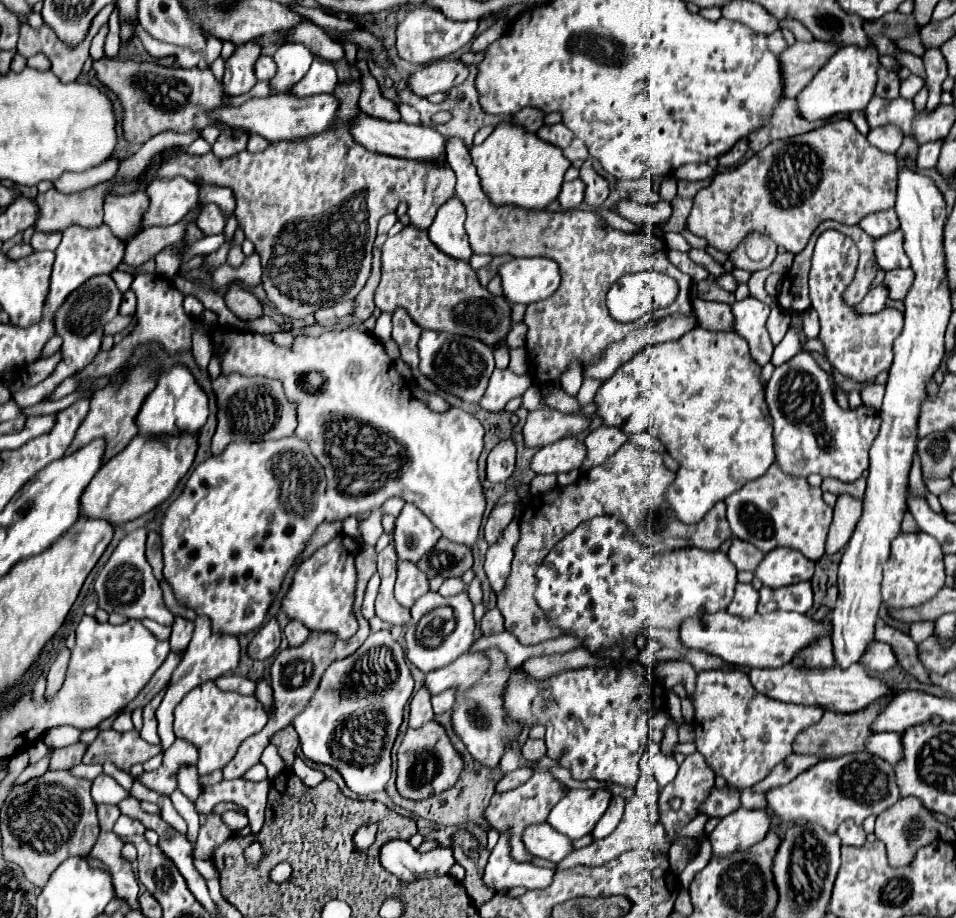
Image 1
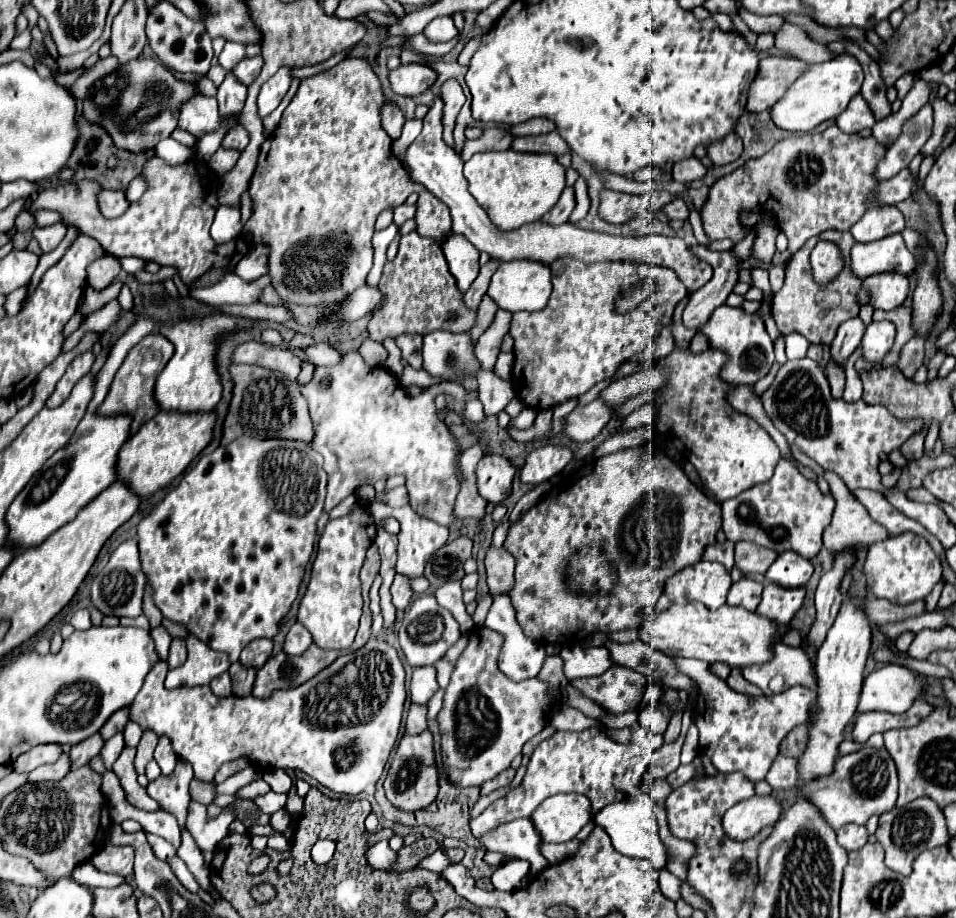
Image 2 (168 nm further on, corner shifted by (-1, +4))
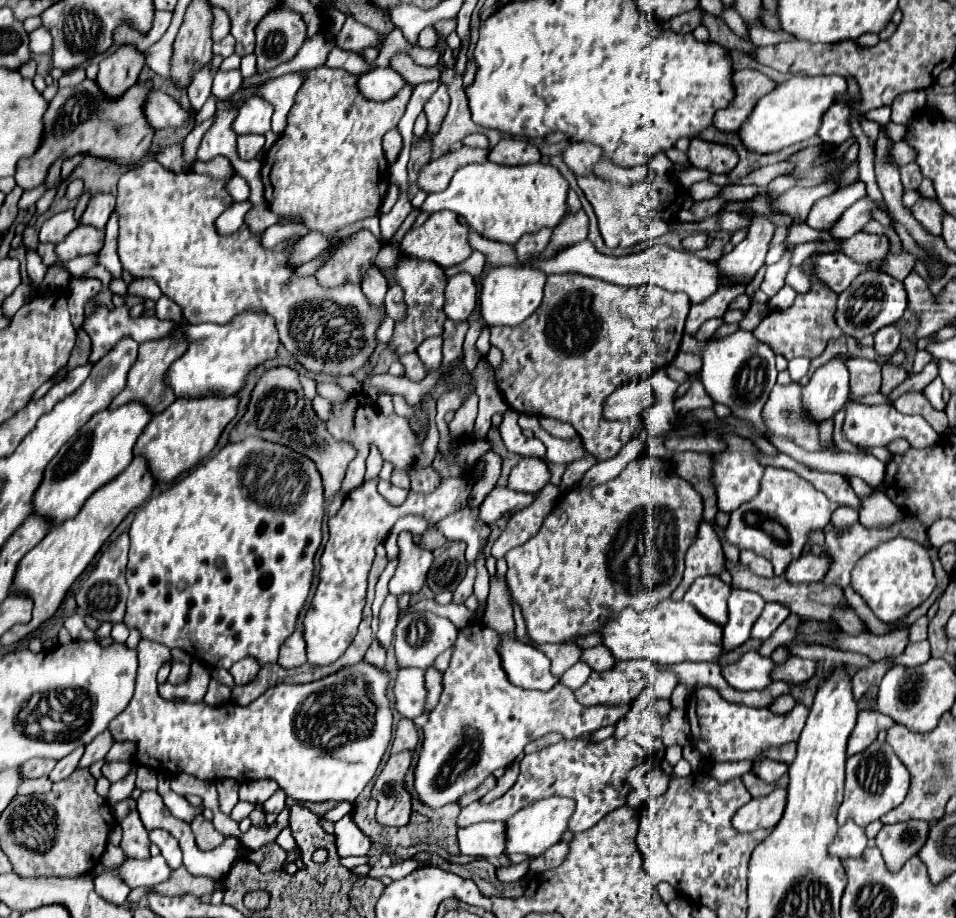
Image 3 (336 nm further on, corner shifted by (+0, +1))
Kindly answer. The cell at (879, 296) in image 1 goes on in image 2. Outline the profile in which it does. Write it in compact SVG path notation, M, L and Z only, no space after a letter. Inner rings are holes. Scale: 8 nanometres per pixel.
M859 316L845 320L845 324L839 326L837 336L835 336L833 344L831 344L831 356L837 362L843 364L855 352L855 348L859 346L859 342L863 338L863 332L865 332L865 324L863 324L863 320Z

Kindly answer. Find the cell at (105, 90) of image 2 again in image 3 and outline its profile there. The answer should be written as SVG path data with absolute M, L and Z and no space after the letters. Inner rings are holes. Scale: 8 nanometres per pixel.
M84 79L76 87L60 87L44 113L44 139L36 149L36 155L20 159L16 165L16 185L22 189L36 189L44 185L48 169L62 155L64 159L74 155L100 155L112 159L118 165L140 163L154 137L154 129L146 123L142 111L144 95L148 95L148 91L150 85L136 83L120 99L108 101L100 93L96 81L90 79ZM96 149L108 153L96 153Z

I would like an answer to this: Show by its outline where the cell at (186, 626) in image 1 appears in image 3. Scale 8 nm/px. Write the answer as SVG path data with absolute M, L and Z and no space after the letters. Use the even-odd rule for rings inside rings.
M172 663L172 671L168 675L168 681L170 683L184 683L184 681L188 681L188 675L190 675L190 667L188 665Z

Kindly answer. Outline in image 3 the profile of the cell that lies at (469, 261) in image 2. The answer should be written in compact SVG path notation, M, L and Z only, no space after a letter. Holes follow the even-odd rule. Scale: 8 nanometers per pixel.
M456 275L454 279L448 279L446 285L446 301L444 301L444 313L450 321L462 323L468 321L476 305L476 285L470 275Z

